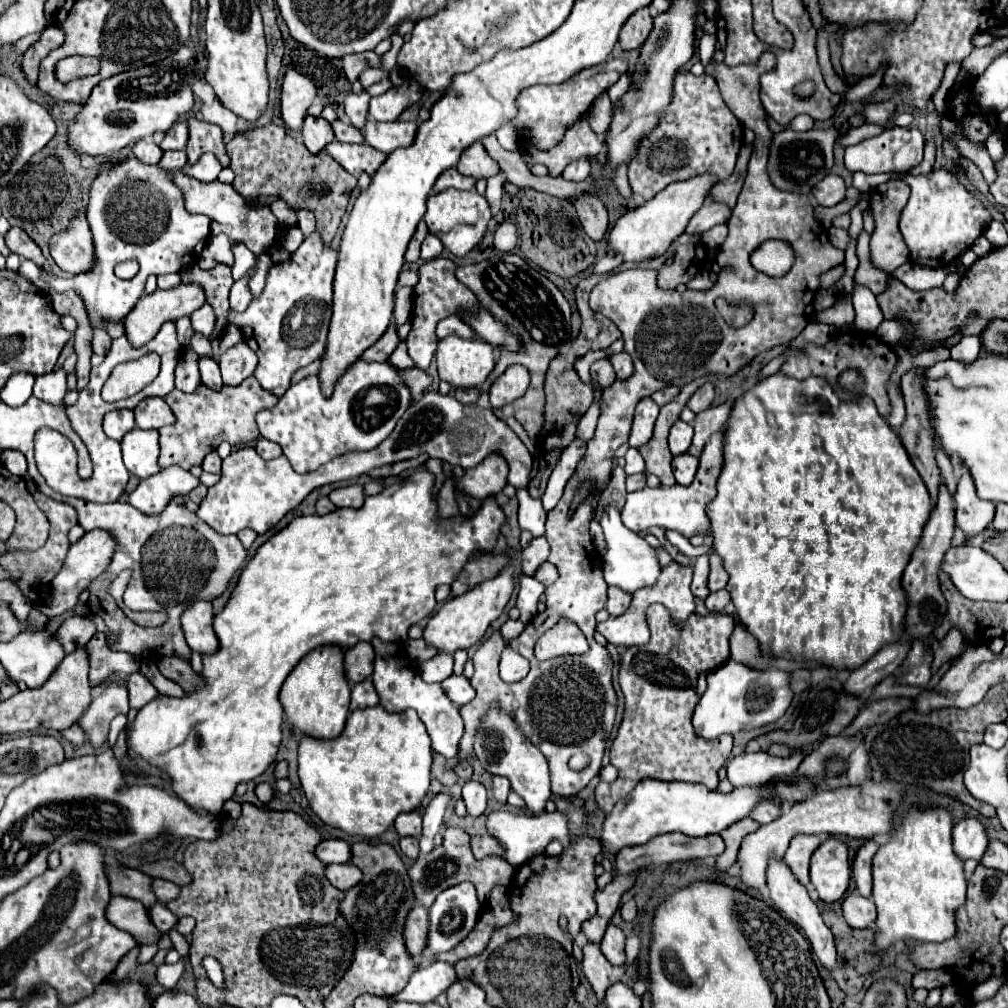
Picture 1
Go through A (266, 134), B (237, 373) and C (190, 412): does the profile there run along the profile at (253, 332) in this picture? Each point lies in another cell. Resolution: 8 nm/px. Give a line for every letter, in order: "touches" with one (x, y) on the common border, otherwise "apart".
A: touches (321, 239)
B: touches (255, 353)
C: touches (263, 387)

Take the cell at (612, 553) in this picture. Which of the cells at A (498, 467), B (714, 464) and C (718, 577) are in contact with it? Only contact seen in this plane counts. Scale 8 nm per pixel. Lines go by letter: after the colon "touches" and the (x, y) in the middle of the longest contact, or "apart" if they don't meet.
A: apart
B: touches (628, 527)
C: apart

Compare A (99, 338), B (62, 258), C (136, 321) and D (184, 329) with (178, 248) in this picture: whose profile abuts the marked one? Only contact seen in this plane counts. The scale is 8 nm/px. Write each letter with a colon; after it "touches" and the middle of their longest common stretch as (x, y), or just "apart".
A: touches (101, 328)
B: touches (93, 247)
C: touches (132, 307)
D: apart

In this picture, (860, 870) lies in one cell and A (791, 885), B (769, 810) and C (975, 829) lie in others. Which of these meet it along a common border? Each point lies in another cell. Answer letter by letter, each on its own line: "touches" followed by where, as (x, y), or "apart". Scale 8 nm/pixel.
A: apart
B: apart
C: touches (871, 872)

